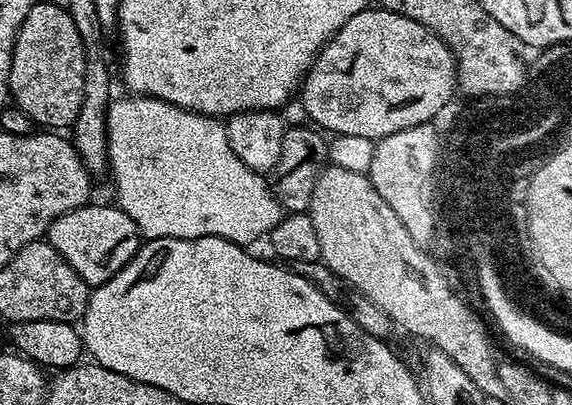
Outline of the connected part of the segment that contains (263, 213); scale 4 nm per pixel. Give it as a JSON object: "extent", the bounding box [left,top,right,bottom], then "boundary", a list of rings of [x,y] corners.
{"extent":[108,95,282,246],"boundary":[[[133,95],[132,100],[111,101],[111,107],[108,109],[108,164],[110,165],[110,173],[112,172],[112,180],[116,183],[116,196],[118,199],[118,207],[126,214],[130,214],[130,218],[136,223],[140,229],[141,237],[157,240],[165,236],[166,238],[182,238],[183,240],[197,240],[203,236],[217,236],[223,240],[229,240],[232,244],[241,246],[252,246],[255,240],[262,241],[271,233],[282,219],[282,209],[280,203],[272,194],[272,189],[266,183],[265,177],[261,173],[250,170],[242,162],[242,158],[238,158],[238,154],[234,154],[234,150],[230,146],[228,137],[223,127],[216,128],[217,121],[212,118],[206,118],[201,112],[191,112],[189,108],[179,108],[176,104],[171,104],[165,100],[155,100],[152,96]]]}

